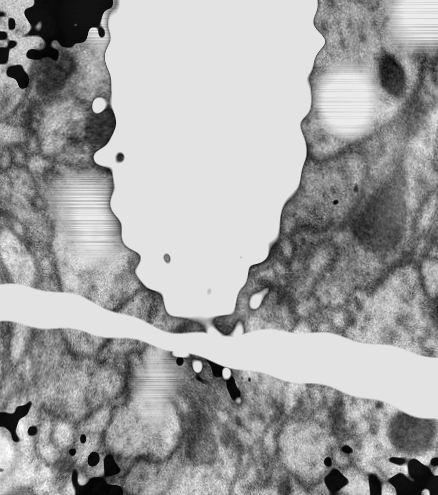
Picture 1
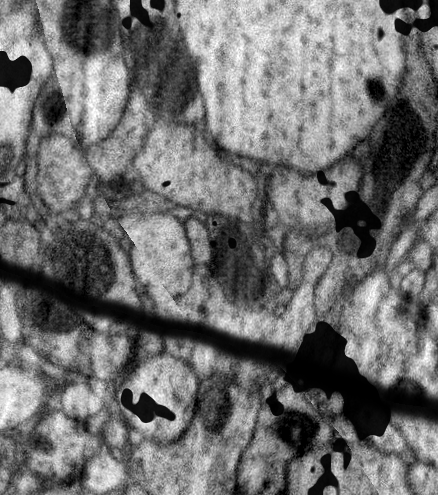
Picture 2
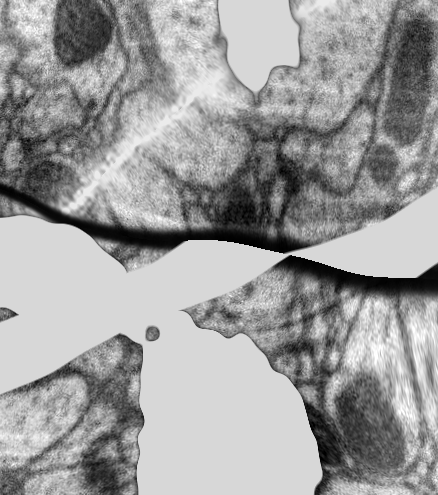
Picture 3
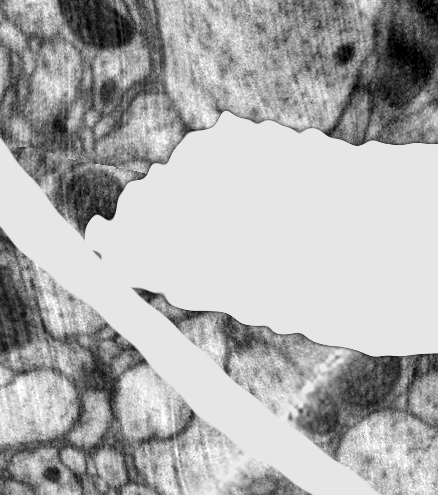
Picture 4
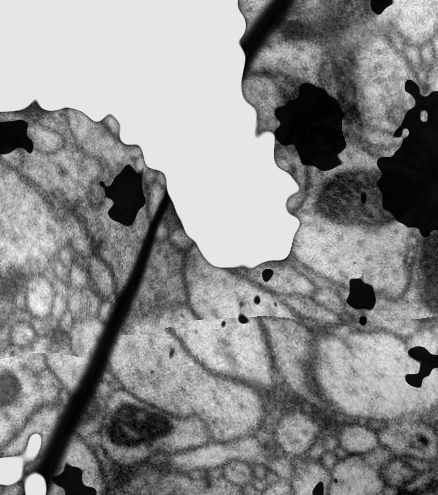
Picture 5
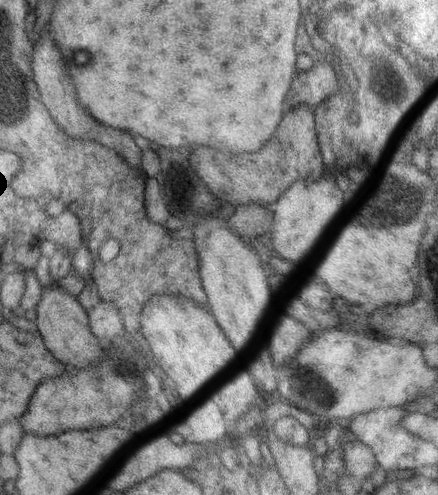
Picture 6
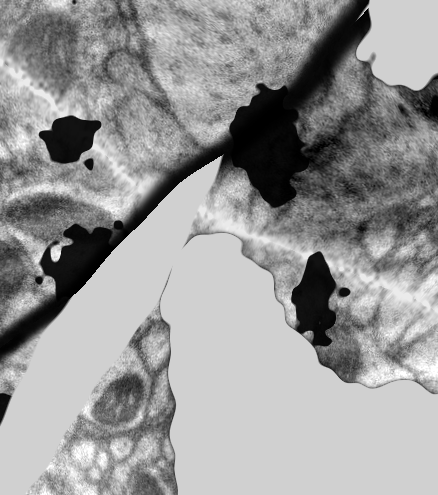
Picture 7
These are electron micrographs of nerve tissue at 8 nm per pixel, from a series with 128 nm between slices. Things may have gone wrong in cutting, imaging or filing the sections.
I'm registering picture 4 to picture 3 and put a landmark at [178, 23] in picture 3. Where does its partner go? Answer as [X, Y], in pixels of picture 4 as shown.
[196, 50]

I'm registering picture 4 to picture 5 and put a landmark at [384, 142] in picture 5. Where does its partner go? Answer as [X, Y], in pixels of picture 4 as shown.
[42, 133]

